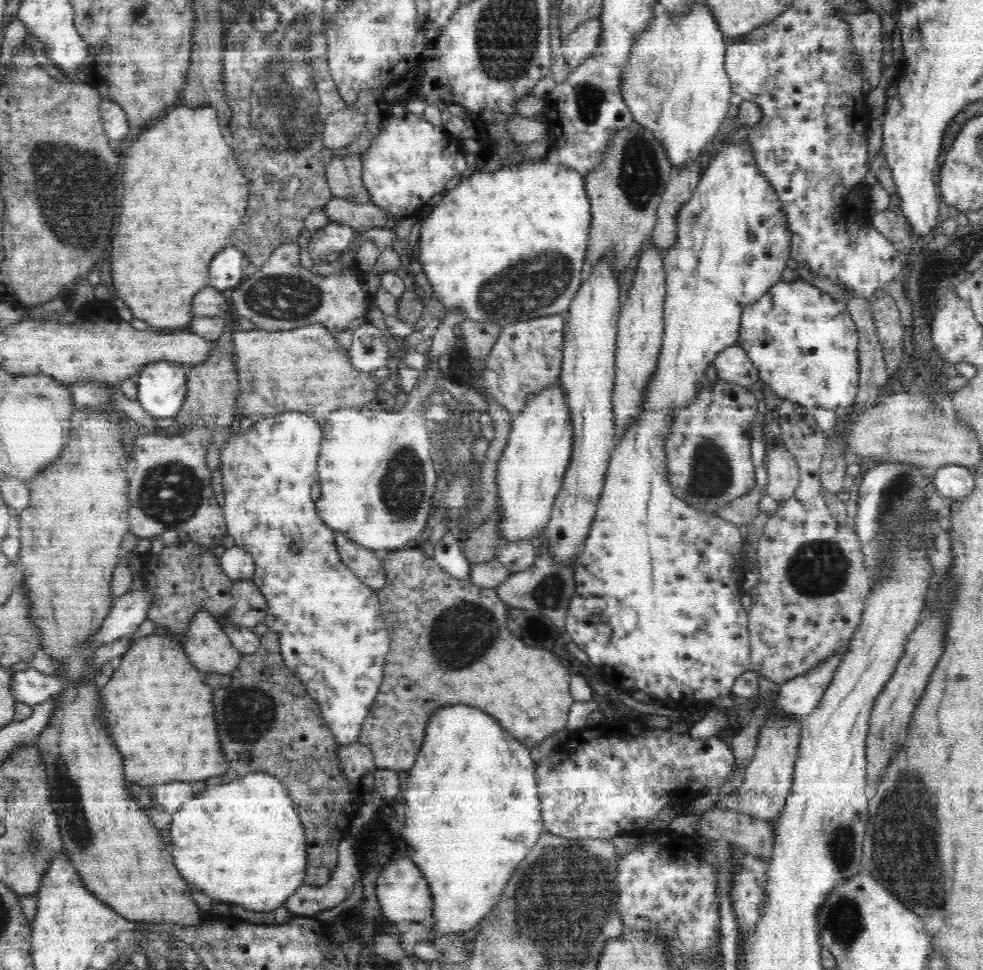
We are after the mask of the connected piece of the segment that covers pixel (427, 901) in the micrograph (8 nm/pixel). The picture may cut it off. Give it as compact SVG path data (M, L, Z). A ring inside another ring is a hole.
M400 851L379 874L376 883L376 896L381 906L381 914L390 924L396 925L404 920L414 923L424 922L430 916L430 911L434 910L430 883L416 862L410 859L404 851Z

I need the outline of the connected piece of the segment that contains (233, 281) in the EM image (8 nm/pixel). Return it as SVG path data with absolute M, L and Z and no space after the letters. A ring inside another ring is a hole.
M230 244L210 262L209 286L219 291L234 289L244 279L244 268L243 252Z

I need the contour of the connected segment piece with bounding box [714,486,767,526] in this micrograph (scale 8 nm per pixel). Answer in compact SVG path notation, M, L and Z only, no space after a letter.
M767 487L758 490L754 488L750 493L736 499L724 510L714 512L716 516L723 518L726 522L731 522L737 526L750 523L758 514L759 500L767 495Z

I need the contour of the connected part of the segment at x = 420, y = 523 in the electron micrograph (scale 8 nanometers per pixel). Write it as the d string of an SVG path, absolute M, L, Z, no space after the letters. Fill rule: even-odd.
M438 358L429 362L431 367L425 367L420 373L418 383L404 397L403 404L390 402L390 411L382 406L370 406L362 409L342 408L334 410L326 422L322 422L323 440L320 443L317 460L317 473L321 486L321 495L316 503L316 512L327 526L339 530L346 538L360 543L380 554L386 549L402 549L413 538L425 535L432 525L434 513L432 496L436 492L436 470L432 461L429 432L432 425L425 418L422 402L434 392L438 382ZM400 405L404 412L397 409Z

